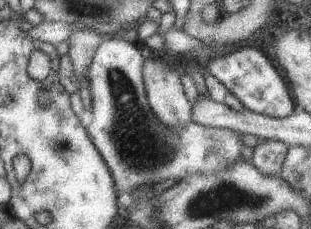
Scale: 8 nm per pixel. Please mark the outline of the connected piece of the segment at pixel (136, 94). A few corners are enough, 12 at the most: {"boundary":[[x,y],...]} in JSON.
{"boundary":[[128,35],[88,67],[86,132],[113,184],[224,171],[237,132],[163,129]]}

